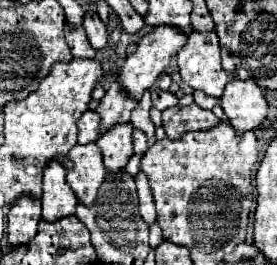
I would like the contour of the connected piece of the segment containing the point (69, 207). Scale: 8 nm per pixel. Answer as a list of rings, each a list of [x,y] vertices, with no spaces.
[[[51,161],[43,171],[43,221],[59,221],[75,215],[77,197],[65,181],[65,169],[57,161]]]

